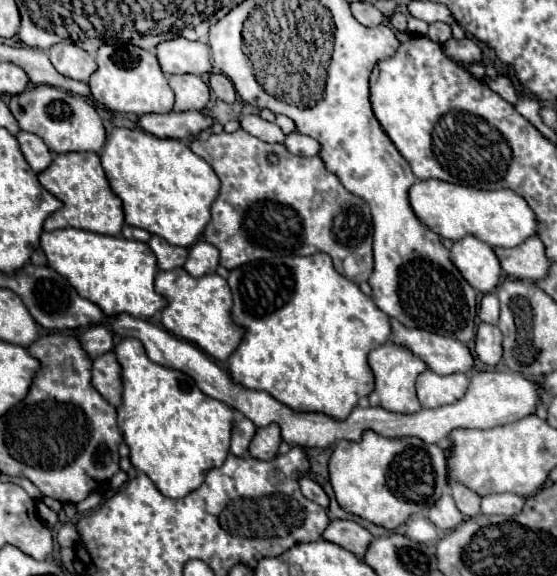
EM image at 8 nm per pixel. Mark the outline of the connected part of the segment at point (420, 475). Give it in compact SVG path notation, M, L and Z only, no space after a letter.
M365 431L361 443L337 443L329 459L329 481L337 503L347 513L393 531L411 515L425 513L441 497L447 487L447 463L439 445L425 445L417 437L387 439Z

